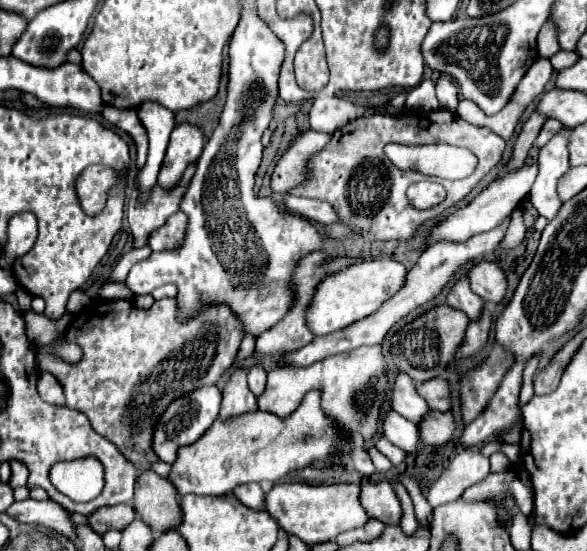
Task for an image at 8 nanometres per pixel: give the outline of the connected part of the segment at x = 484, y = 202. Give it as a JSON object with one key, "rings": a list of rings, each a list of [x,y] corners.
{"rings":[[[532,164],[532,166],[522,166],[520,170],[504,176],[502,180],[496,180],[492,182],[486,190],[482,190],[474,200],[470,200],[464,208],[458,208],[454,212],[450,212],[448,216],[444,216],[436,226],[432,226],[428,232],[428,238],[424,242],[424,250],[430,248],[432,244],[440,242],[440,240],[448,240],[448,242],[464,242],[476,234],[482,234],[482,232],[488,232],[492,228],[496,228],[504,218],[510,216],[510,212],[518,206],[518,202],[530,192],[532,184],[534,184],[534,178],[538,174],[538,166]]]}

